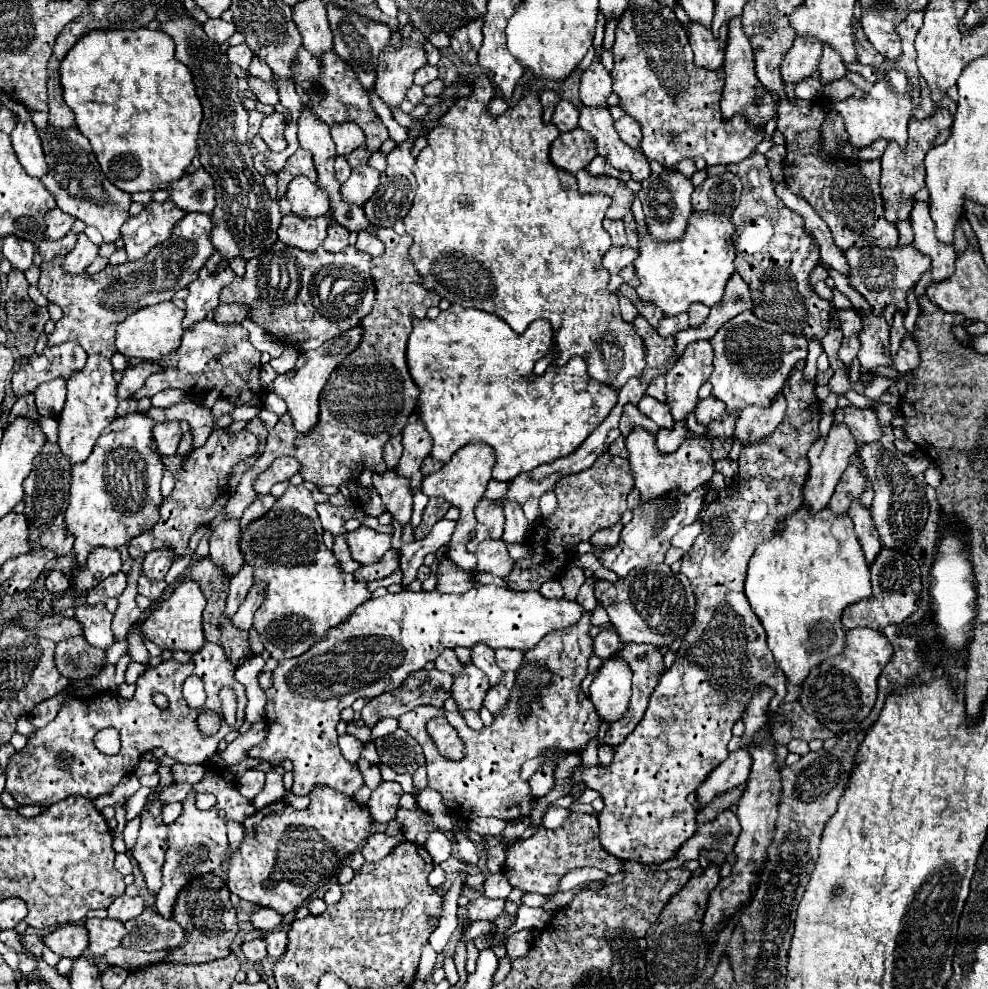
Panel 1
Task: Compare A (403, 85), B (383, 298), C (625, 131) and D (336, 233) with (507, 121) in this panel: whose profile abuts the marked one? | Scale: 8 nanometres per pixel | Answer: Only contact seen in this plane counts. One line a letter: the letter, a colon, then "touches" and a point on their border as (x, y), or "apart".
A: apart
B: touches (418, 270)
C: apart
D: apart

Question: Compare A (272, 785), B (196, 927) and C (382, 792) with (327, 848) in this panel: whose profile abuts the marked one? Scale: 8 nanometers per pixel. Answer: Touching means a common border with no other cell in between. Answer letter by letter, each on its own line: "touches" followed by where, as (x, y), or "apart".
A: touches (269, 803)
B: touches (227, 885)
C: touches (369, 811)

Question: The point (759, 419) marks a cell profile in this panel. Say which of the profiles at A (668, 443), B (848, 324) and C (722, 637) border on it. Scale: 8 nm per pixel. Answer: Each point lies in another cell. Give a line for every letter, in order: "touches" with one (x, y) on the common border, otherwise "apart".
A: apart
B: apart
C: touches (776, 426)

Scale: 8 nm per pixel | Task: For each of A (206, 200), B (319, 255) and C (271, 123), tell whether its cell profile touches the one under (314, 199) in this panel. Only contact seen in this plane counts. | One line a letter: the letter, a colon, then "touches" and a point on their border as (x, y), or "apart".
A: apart
B: apart
C: apart

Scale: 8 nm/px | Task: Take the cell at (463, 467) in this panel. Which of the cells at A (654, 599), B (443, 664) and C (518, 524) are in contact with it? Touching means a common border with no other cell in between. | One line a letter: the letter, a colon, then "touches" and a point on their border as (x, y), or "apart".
A: apart
B: apart
C: apart

